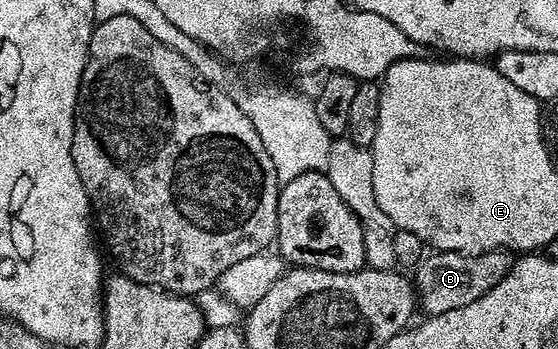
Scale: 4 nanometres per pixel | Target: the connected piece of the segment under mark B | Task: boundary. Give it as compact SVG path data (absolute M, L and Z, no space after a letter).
M437 251L426 254L425 258L415 268L415 294L419 300L420 310L425 310L426 316L442 315L451 309L459 309L463 305L471 305L479 297L483 297L514 265L515 259L508 251L492 251L491 253L479 253L478 255L460 255L454 251Z

